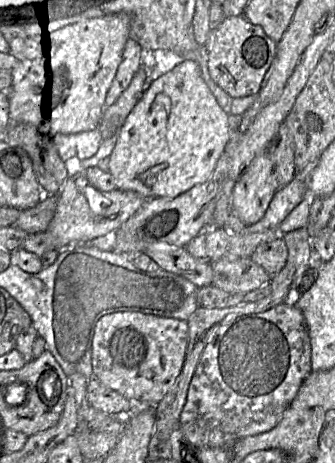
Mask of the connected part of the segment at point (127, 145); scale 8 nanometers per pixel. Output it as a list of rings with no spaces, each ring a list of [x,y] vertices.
[[[185,60],[152,80],[118,132],[109,158],[109,173],[120,190],[134,191],[146,199],[175,198],[206,182],[229,142],[232,132],[228,114],[219,106],[193,60]]]

